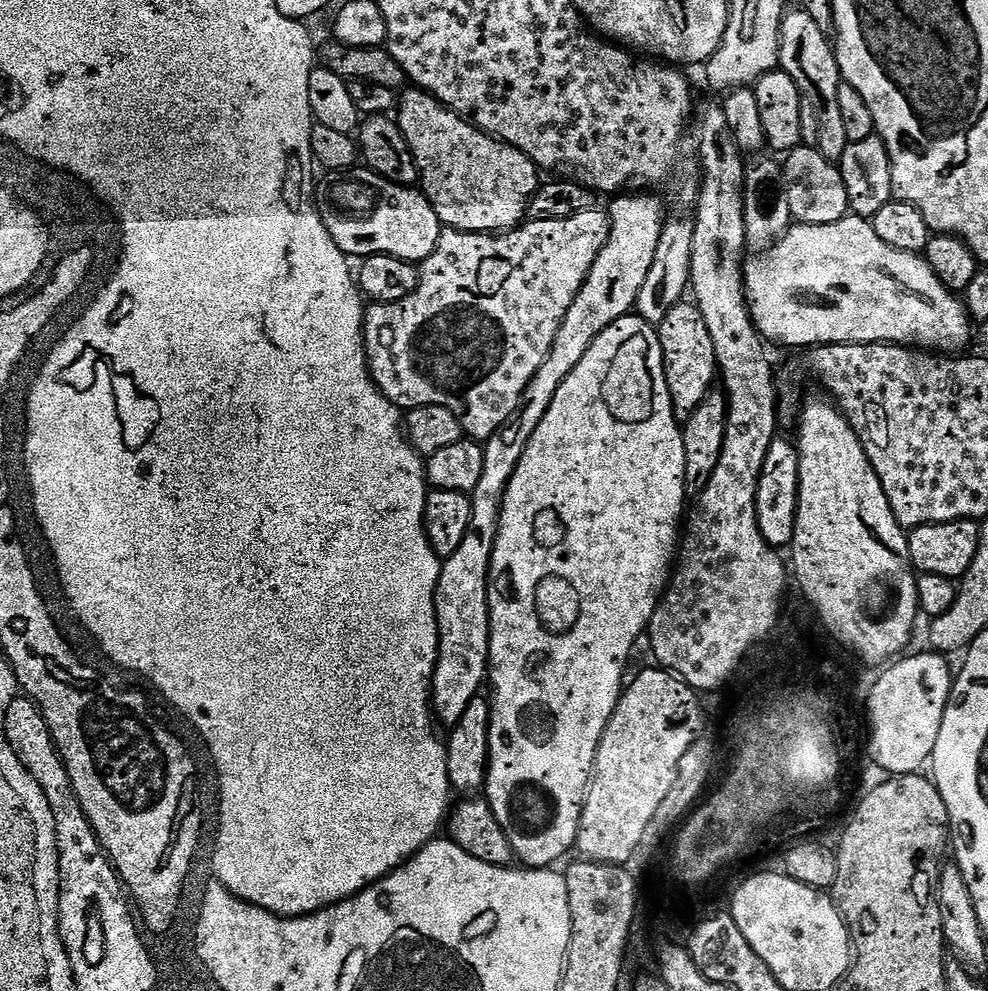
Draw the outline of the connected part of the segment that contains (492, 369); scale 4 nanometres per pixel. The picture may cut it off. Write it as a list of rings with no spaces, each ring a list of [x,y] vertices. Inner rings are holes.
[[[593,210],[565,220],[532,218],[521,223],[520,227],[503,234],[460,232],[456,228],[441,231],[434,254],[430,254],[430,258],[426,258],[419,265],[420,285],[398,302],[393,304],[373,303],[365,311],[364,349],[368,351],[368,370],[372,374],[372,380],[376,383],[376,387],[380,389],[380,393],[401,410],[411,410],[422,406],[446,406],[446,410],[450,410],[458,418],[467,439],[477,442],[490,439],[510,418],[510,414],[516,412],[516,407],[520,405],[520,399],[526,386],[530,386],[530,378],[534,378],[534,374],[538,374],[538,366],[542,366],[542,362],[546,362],[546,358],[554,346],[558,326],[562,326],[562,318],[566,318],[566,310],[570,310],[570,302],[574,302],[574,298],[578,298],[578,290],[582,290],[582,282],[586,282],[586,278],[590,274],[590,266],[594,266],[593,258],[596,257],[598,249],[606,246],[611,225],[607,211]],[[590,224],[598,224],[598,237],[589,229]]]

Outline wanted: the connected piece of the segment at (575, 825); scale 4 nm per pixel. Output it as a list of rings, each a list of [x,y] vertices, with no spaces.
[[[629,314],[618,318],[618,322],[614,322],[606,330],[602,330],[602,334],[598,334],[598,338],[590,346],[590,350],[586,350],[586,358],[582,358],[582,362],[578,362],[578,366],[574,366],[574,370],[570,374],[570,378],[566,378],[566,382],[562,382],[562,386],[558,386],[558,394],[554,394],[554,402],[550,402],[550,410],[546,410],[546,418],[542,418],[542,422],[538,426],[538,430],[534,430],[534,434],[530,438],[530,442],[526,446],[526,454],[522,454],[522,462],[518,462],[518,466],[514,470],[514,474],[510,478],[510,482],[506,486],[506,494],[502,502],[502,510],[500,511],[500,521],[498,522],[498,538],[494,542],[494,554],[490,562],[490,574],[488,575],[488,605],[490,606],[490,650],[488,651],[488,680],[490,688],[492,684],[492,696],[490,695],[490,703],[492,705],[492,717],[490,718],[490,726],[488,727],[488,778],[484,782],[483,791],[486,794],[486,801],[492,808],[494,818],[498,820],[498,825],[509,839],[515,859],[521,860],[521,865],[527,866],[532,870],[544,870],[555,860],[560,860],[569,851],[573,851],[576,835],[580,829],[580,815],[584,809],[584,800],[588,796],[588,785],[592,778],[592,768],[596,764],[596,751],[600,745],[602,734],[606,730],[606,726],[610,722],[610,718],[614,714],[616,704],[620,701],[622,689],[626,684],[626,676],[624,680],[624,667],[628,664],[628,655],[632,652],[632,647],[636,644],[636,639],[645,635],[648,623],[651,622],[652,616],[656,613],[656,605],[660,603],[670,579],[670,573],[674,568],[674,557],[678,552],[678,537],[682,532],[682,517],[686,512],[686,504],[684,508],[684,500],[686,501],[686,493],[684,483],[686,482],[686,450],[682,442],[682,428],[678,423],[678,413],[672,409],[672,402],[664,400],[656,400],[654,402],[654,384],[650,384],[652,390],[652,398],[650,404],[648,402],[634,402],[634,400],[626,400],[626,390],[624,384],[632,384],[628,382],[628,372],[616,372],[616,374],[608,374],[608,366],[620,366],[616,360],[624,360],[624,362],[636,362],[638,356],[648,356],[648,346],[650,344],[626,344],[626,334],[628,340],[632,340],[634,336],[650,336],[650,329],[653,325],[649,321],[644,321],[637,314]]]

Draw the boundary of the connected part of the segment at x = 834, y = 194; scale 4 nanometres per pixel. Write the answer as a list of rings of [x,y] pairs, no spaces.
[[[797,146],[787,153],[782,164],[782,185],[785,198],[790,204],[790,214],[793,221],[798,224],[833,224],[841,220],[843,216],[849,215],[848,195],[846,194],[846,182],[842,182],[842,174],[835,163],[827,160],[817,147]]]

